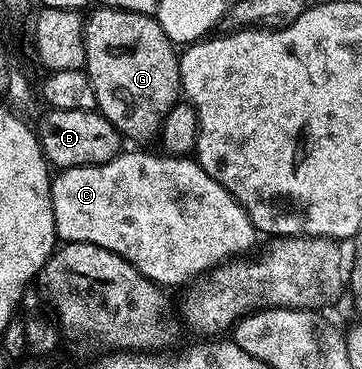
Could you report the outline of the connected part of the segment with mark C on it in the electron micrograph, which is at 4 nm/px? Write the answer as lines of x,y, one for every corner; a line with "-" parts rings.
126,149
104,165
59,170
50,184
54,229
59,240
103,247
129,261
141,275
163,288
181,288
203,273
250,253
246,251
253,249
260,233
232,193
193,158
157,154

